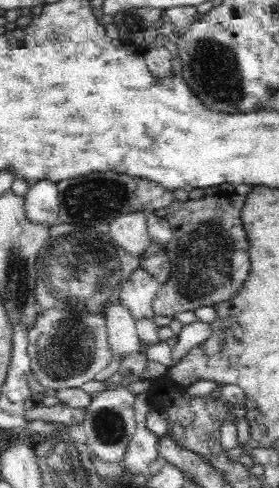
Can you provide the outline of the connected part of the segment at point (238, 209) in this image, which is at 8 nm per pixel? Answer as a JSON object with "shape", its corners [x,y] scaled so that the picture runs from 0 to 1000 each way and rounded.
{"shape":[[[785,393],[713,408],[677,406],[667,412],[624,408],[613,420],[584,424],[581,430],[545,432],[548,441],[591,447],[624,473],[624,486],[599,498],[591,510],[613,539],[613,568],[581,582],[556,607],[545,633],[559,645],[620,654],[631,641],[692,639],[713,629],[771,629],[778,621],[835,613],[849,596],[864,594],[896,553],[892,494],[867,459],[867,424],[878,406],[878,400],[849,395]]]}

